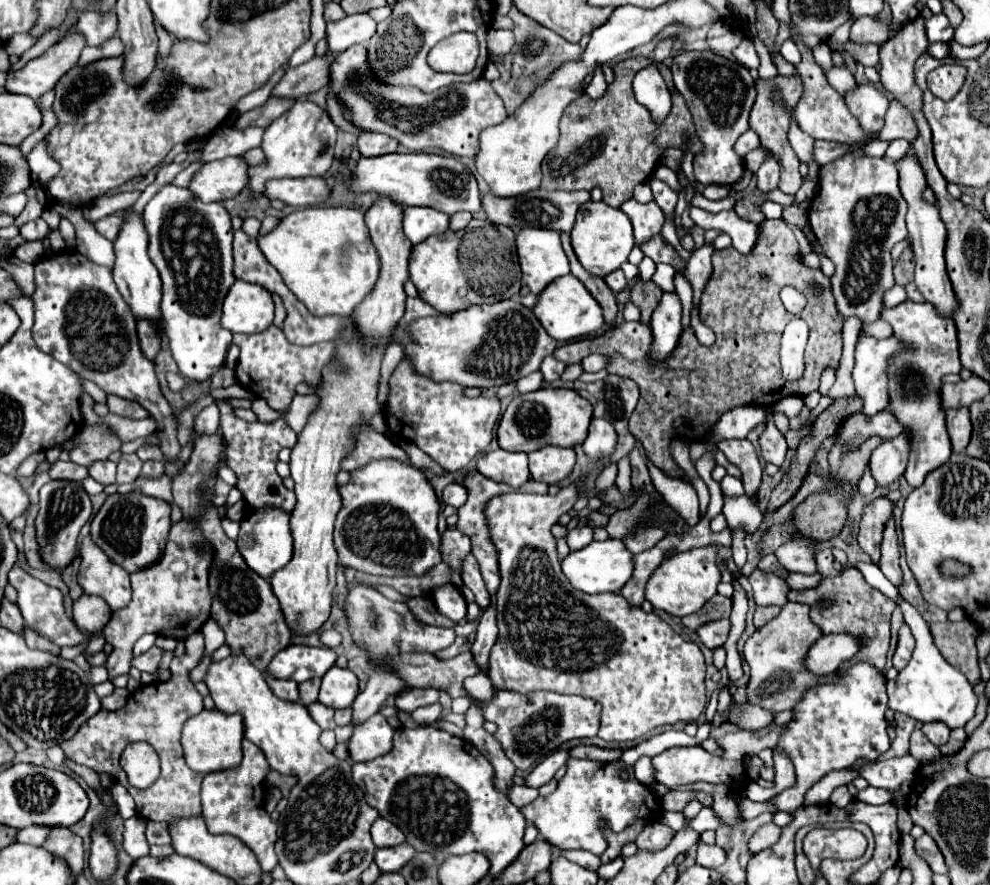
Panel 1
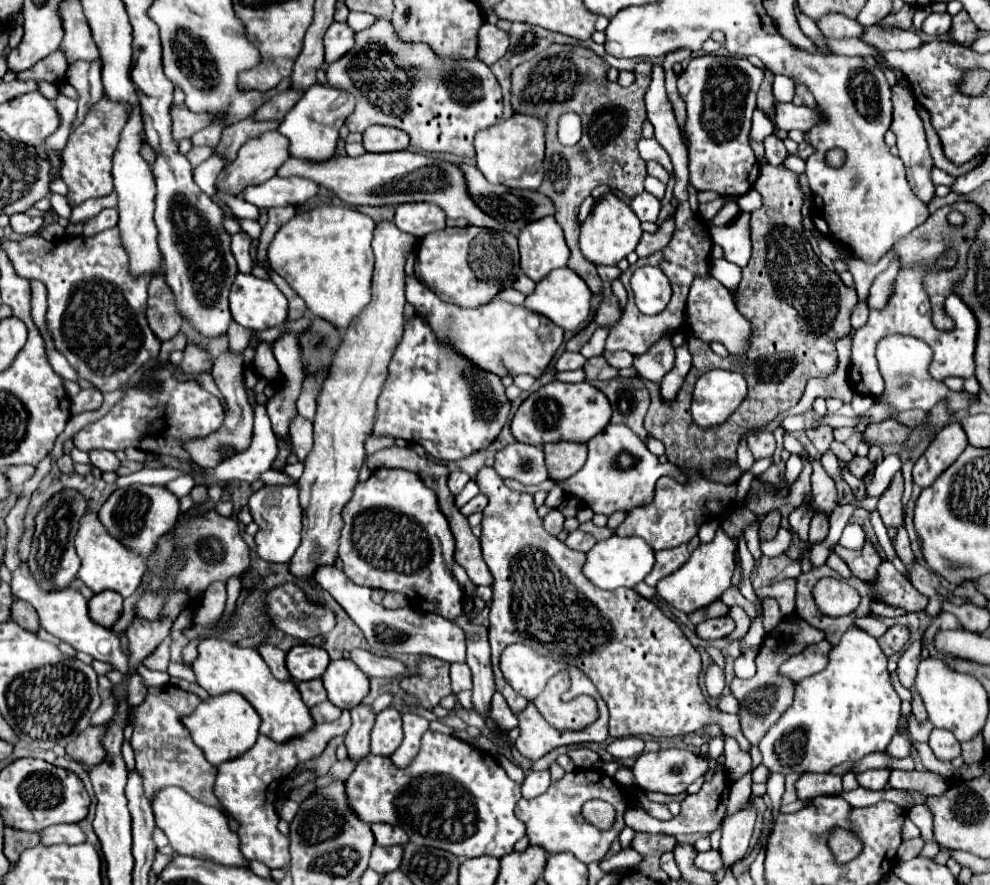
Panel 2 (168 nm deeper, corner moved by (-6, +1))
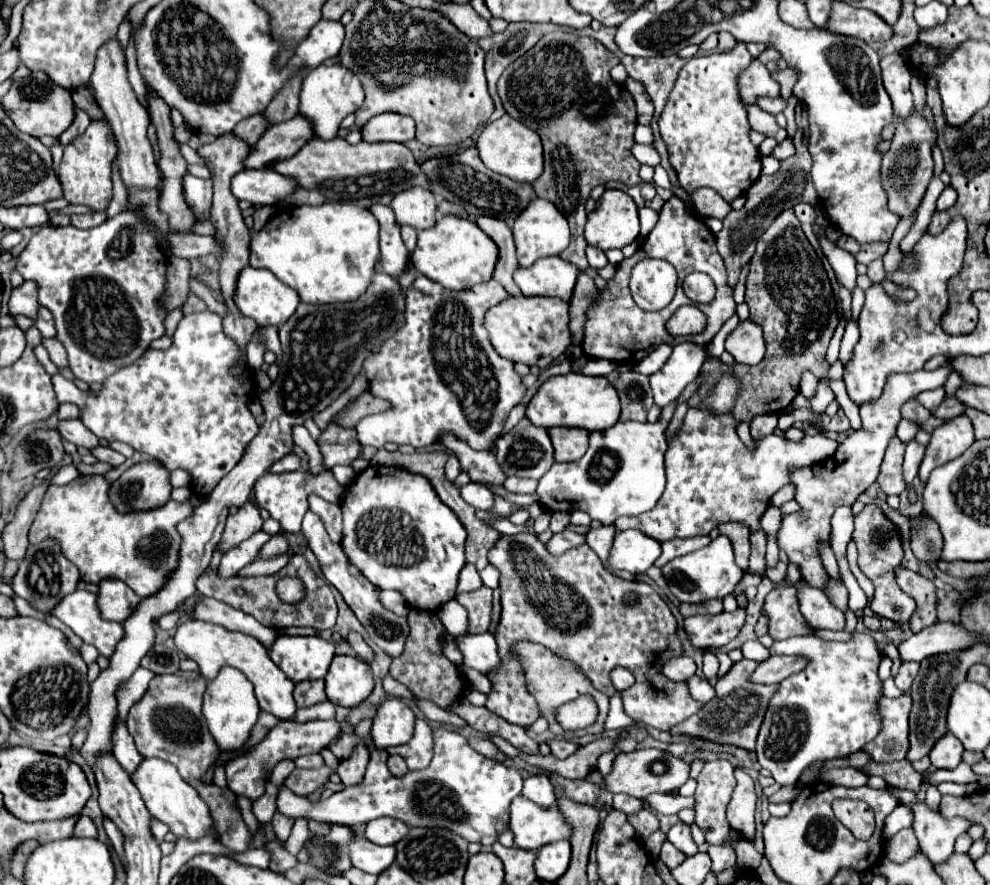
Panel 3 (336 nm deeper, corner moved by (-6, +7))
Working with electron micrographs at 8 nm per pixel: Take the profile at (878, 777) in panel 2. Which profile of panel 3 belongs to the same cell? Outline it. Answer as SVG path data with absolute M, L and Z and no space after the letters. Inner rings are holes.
M908 694L900 698L884 698L880 702L882 732L864 746L864 752L872 756L874 762L896 762L904 760L910 750L908 740L908 718L910 718L912 698Z

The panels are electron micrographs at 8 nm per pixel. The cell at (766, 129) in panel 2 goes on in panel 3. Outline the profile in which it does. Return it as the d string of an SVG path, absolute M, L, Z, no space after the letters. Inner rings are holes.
M754 60L750 68L746 68L740 74L738 86L740 86L740 96L746 104L756 104L758 96L770 96L770 98L780 96L780 86L772 80L766 66L760 64L758 60Z

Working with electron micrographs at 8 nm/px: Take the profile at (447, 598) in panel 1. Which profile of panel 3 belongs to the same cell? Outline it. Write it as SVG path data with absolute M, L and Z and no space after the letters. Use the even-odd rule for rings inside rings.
M368 466L360 472L354 482L346 488L344 500L340 504L344 516L342 530L342 550L350 558L350 564L360 570L376 588L380 590L398 590L412 608L436 612L446 600L452 600L456 594L458 574L464 568L464 542L466 530L460 520L442 504L432 484L420 476L406 472L402 468L390 466Z

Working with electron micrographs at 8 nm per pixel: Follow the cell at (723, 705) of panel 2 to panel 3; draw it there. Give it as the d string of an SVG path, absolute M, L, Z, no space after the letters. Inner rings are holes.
M692 676L688 680L688 688L690 688L690 692L694 692L694 698L698 698L700 702L708 702L710 698L716 696L714 686L710 682L706 682L704 678L698 678L698 676Z

